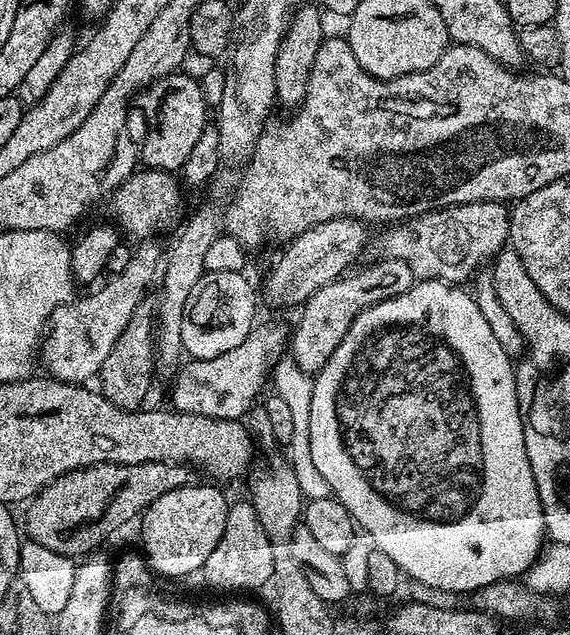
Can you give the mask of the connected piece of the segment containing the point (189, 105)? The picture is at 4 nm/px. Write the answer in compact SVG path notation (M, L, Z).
M186 71L169 73L146 86L136 101L142 104L142 113L146 116L146 142L143 140L140 145L141 164L148 169L181 170L188 155L192 155L192 147L200 140L200 131L208 128L208 106L201 84L195 78L193 81Z

